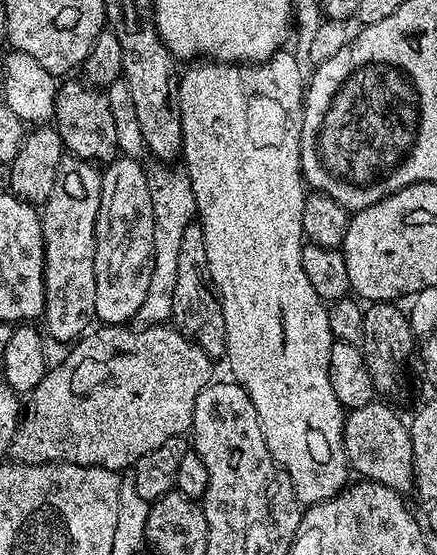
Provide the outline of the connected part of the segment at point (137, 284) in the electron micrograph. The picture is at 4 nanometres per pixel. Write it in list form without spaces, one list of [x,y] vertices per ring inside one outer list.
[[[118,156],[103,167],[100,179],[100,207],[96,221],[94,280],[96,281],[96,318],[104,324],[128,324],[135,319],[146,288],[150,288],[154,228],[156,218],[150,200],[149,175],[134,158]]]

